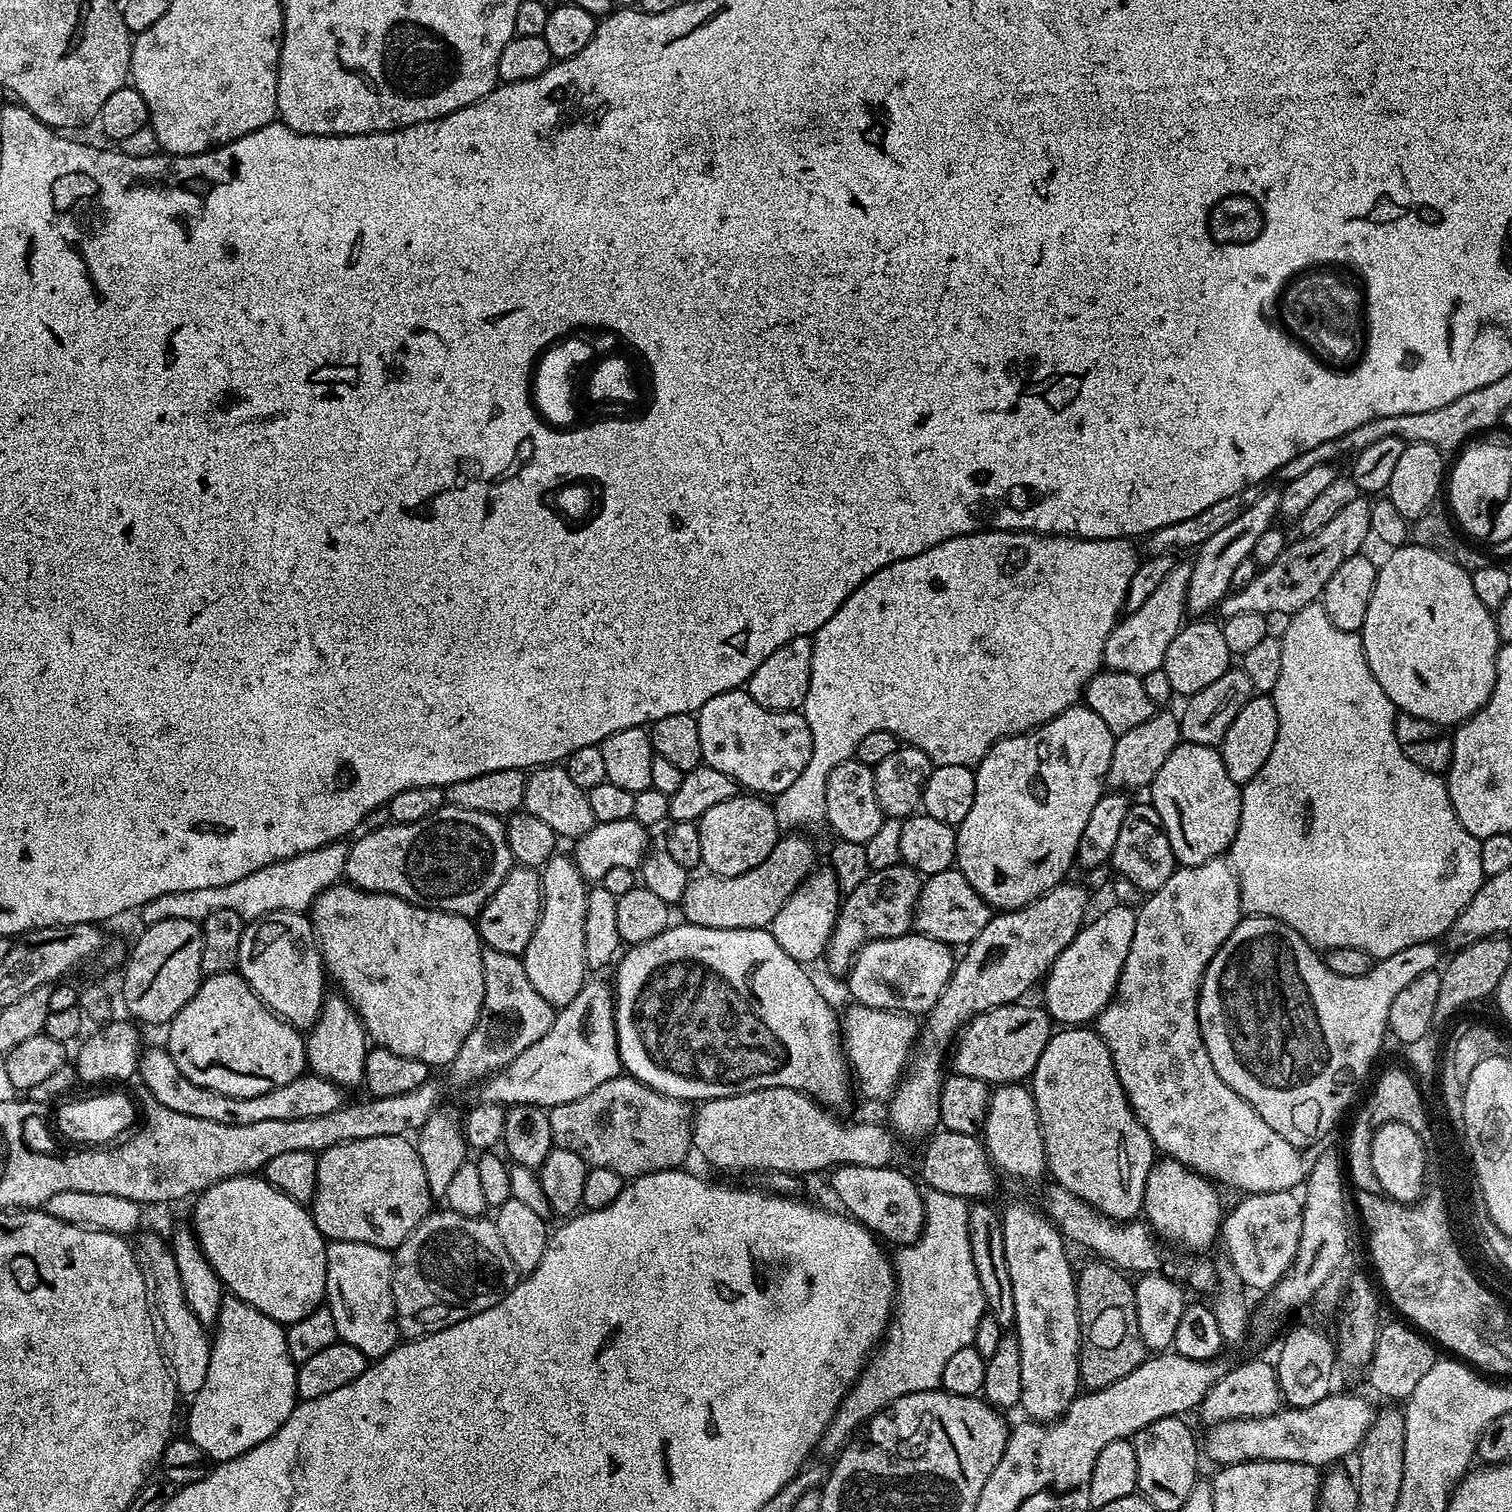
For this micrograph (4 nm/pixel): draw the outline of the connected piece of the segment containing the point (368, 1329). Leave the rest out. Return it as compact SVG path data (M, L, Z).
M345 1240L328 1244L324 1294L330 1314L334 1314L337 1337L369 1358L384 1356L401 1339L392 1293L392 1265L387 1248Z

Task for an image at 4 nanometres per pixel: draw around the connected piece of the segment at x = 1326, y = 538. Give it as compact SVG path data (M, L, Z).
M1363 495L1357 496L1326 526L1322 526L1314 534L1299 538L1287 545L1284 553L1278 558L1278 562L1270 562L1263 565L1257 571L1256 577L1246 586L1237 588L1228 593L1218 605L1218 612L1221 617L1233 616L1234 614L1246 614L1247 612L1257 612L1263 616L1271 617L1272 612L1284 612L1291 614L1302 610L1308 604L1317 603L1324 595L1326 582L1330 582L1334 570L1346 562L1346 558L1361 555L1363 546L1372 536L1372 527L1370 526L1371 503Z

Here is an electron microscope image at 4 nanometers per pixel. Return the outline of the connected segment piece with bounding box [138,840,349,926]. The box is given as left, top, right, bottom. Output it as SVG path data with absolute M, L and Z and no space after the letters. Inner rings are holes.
M336 840L333 844L318 846L318 850L313 852L262 866L262 870L254 870L246 874L246 878L230 882L230 886L210 886L206 890L182 890L174 894L162 894L162 898L154 898L139 909L141 925L147 926L170 918L203 922L210 914L214 914L214 910L234 910L234 914L238 914L245 922L258 920L268 912L307 913L318 894L325 892L344 876L348 849L349 845L344 840Z

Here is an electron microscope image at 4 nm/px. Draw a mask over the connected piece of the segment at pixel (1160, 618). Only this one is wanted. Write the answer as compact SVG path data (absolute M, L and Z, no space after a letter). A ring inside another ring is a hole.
M1173 563L1170 574L1162 578L1162 583L1154 589L1154 594L1138 606L1138 610L1127 613L1116 621L1111 634L1106 638L1103 667L1109 672L1125 672L1143 677L1150 670L1164 667L1166 649L1174 642L1174 634L1178 634L1186 620L1186 590L1190 586L1192 564Z

